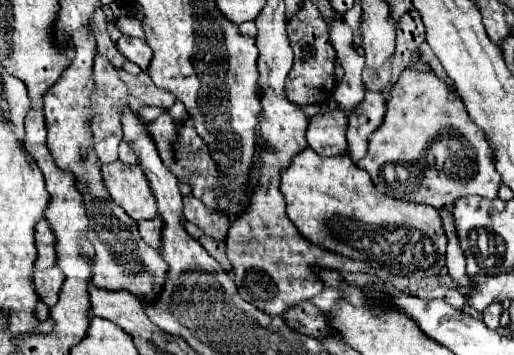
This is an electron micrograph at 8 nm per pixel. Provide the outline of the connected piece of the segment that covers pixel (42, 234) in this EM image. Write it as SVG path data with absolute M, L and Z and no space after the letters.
M40 219L34 225L34 235L36 235L36 247L38 247L38 259L36 259L36 269L48 269L56 265L56 239L46 225L46 219Z

